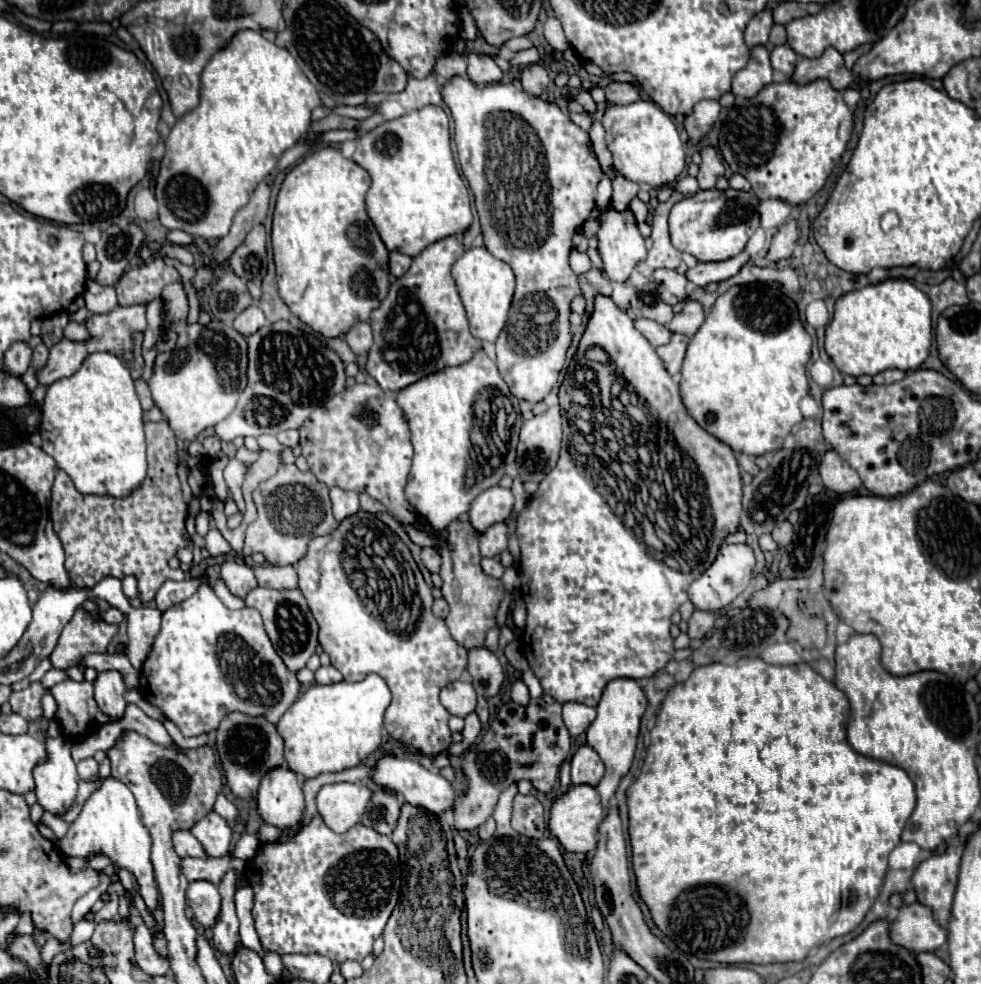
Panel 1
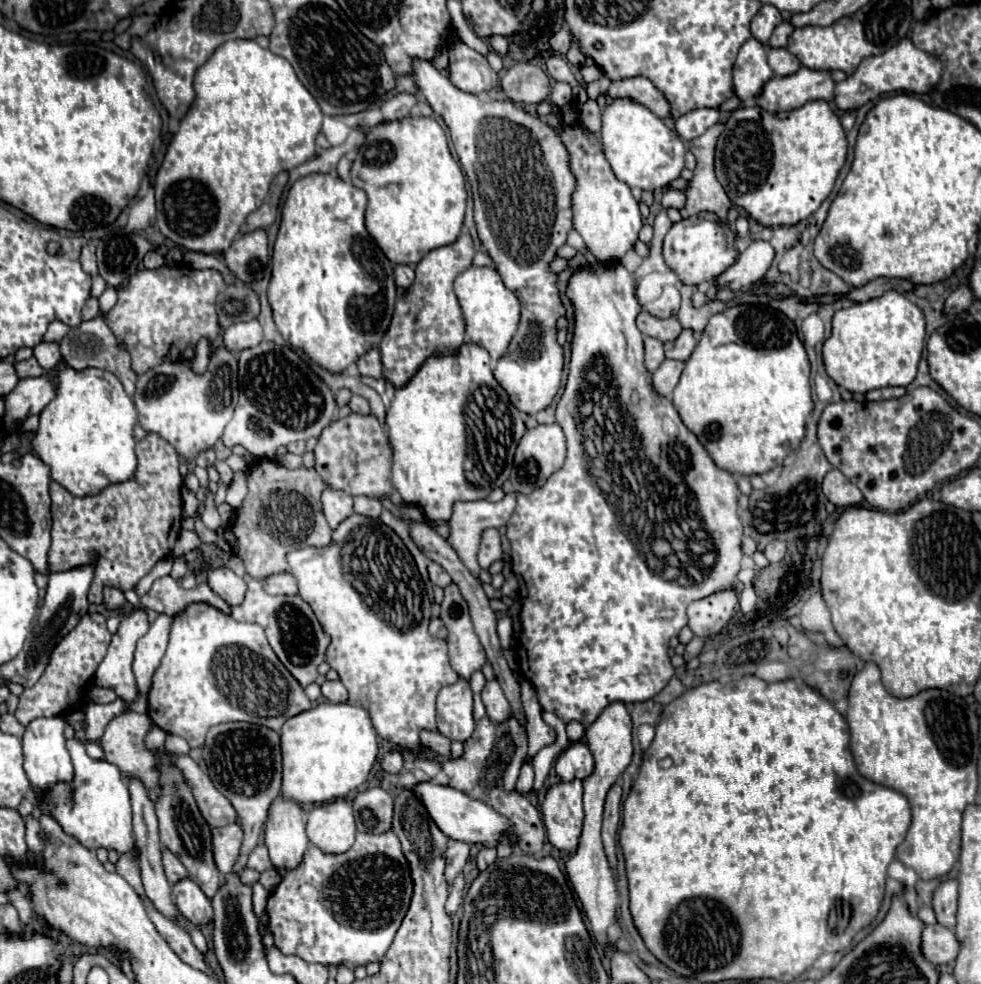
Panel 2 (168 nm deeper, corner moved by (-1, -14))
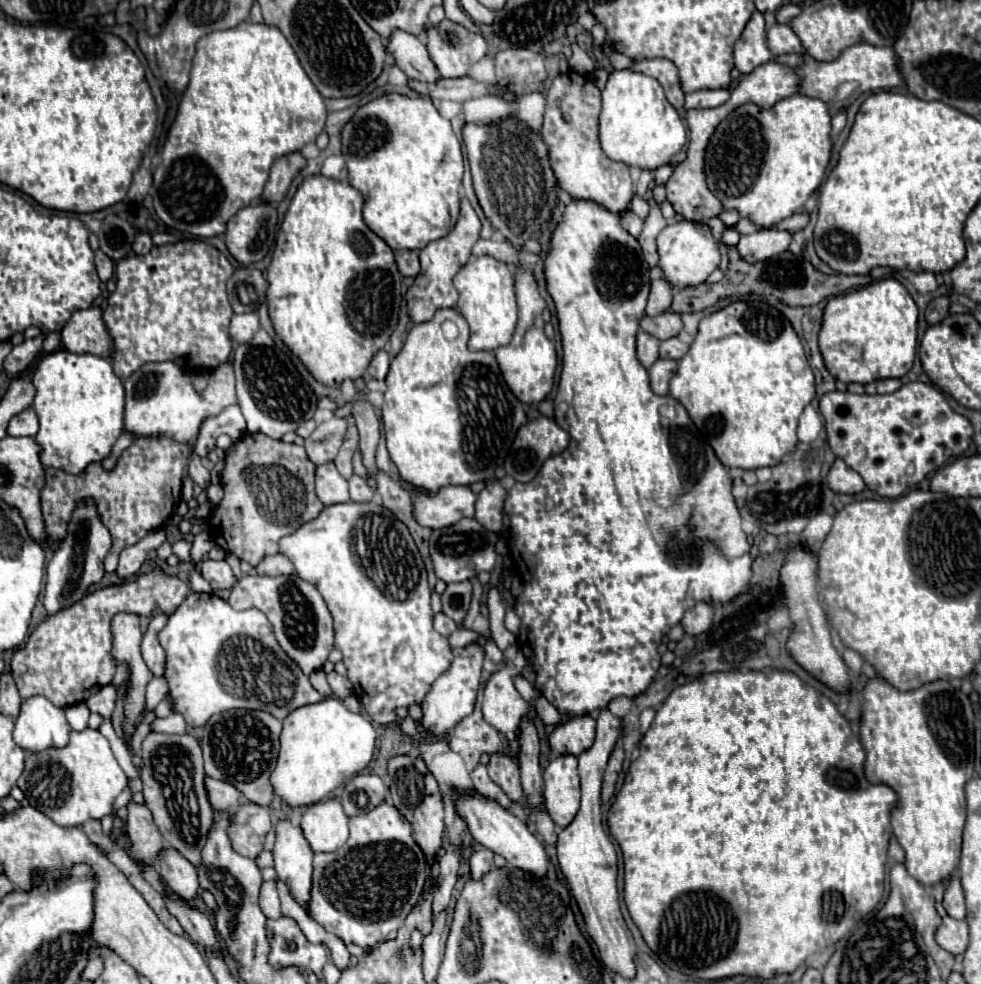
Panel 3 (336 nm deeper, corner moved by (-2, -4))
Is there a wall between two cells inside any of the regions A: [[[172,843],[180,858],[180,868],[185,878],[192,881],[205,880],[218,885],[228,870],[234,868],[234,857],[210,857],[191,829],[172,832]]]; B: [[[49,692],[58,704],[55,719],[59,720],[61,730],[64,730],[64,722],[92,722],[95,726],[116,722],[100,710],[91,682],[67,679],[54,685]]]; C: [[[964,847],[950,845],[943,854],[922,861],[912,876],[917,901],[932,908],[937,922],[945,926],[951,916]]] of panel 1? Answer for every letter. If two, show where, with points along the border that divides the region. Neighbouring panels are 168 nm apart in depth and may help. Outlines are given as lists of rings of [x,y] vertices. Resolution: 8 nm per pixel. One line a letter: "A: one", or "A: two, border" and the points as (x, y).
A: two, border (208, 856), (203, 858), (185, 856), (180, 859)
B: one
C: one

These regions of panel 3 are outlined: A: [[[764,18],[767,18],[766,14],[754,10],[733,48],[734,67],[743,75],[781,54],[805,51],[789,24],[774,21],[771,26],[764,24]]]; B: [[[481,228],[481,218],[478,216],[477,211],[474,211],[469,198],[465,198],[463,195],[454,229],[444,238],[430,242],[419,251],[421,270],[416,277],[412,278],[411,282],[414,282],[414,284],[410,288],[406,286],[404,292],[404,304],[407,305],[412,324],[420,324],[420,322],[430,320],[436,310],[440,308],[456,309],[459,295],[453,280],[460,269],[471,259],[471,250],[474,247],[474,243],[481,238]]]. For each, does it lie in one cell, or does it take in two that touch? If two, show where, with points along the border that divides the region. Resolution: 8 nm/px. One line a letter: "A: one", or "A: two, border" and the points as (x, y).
A: two, border (768, 25), (766, 27), (766, 43), (773, 57)
B: one

